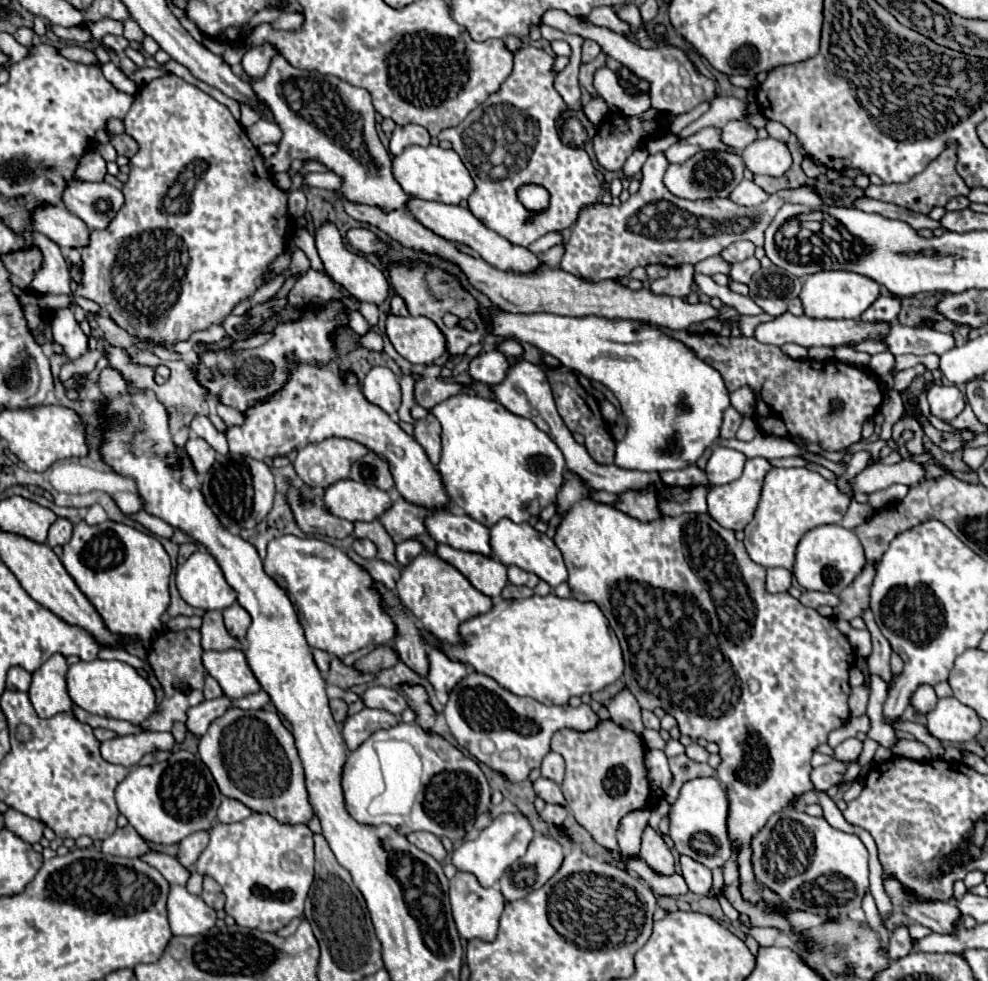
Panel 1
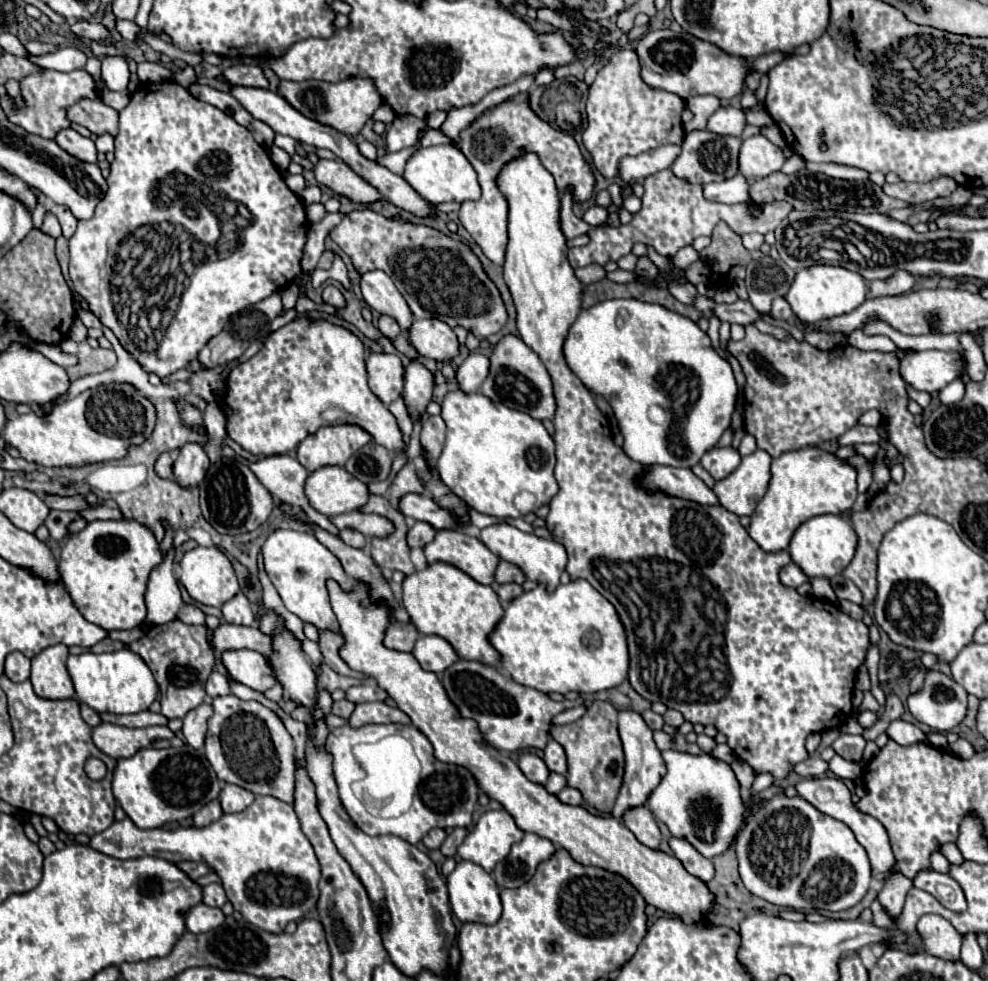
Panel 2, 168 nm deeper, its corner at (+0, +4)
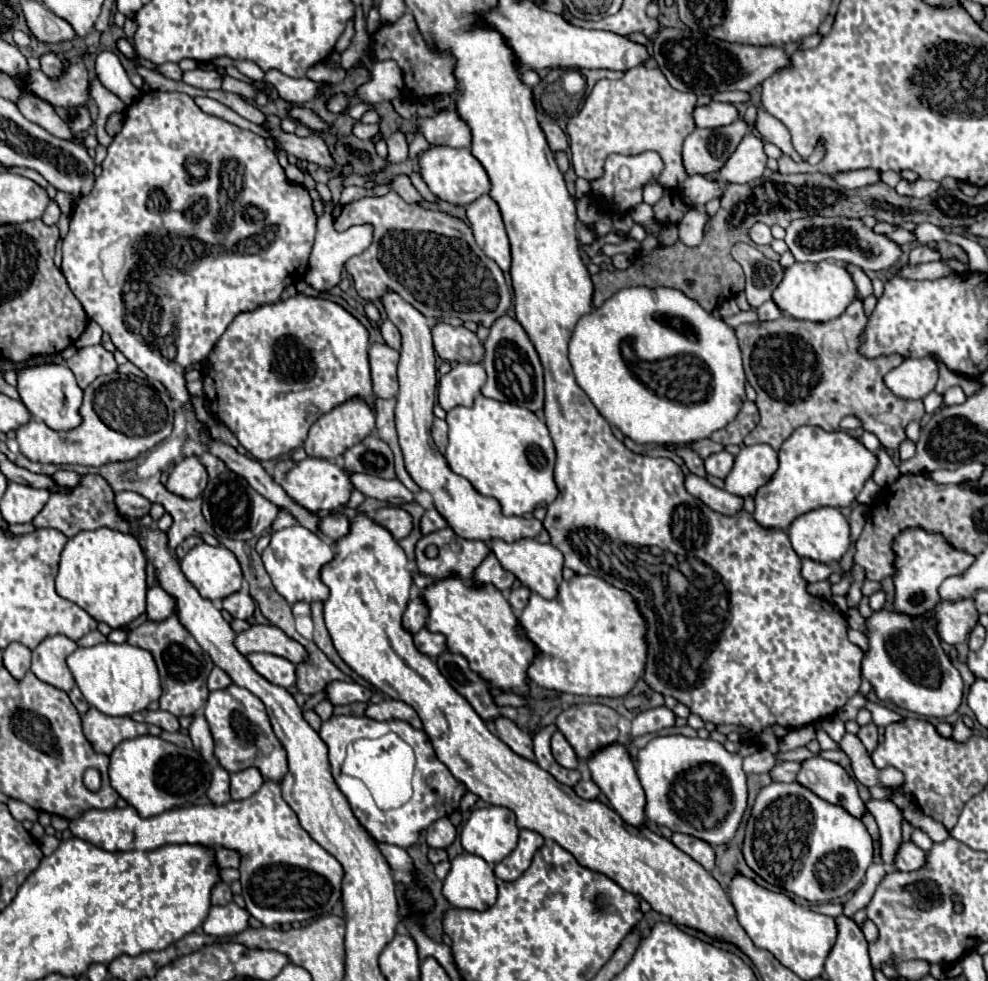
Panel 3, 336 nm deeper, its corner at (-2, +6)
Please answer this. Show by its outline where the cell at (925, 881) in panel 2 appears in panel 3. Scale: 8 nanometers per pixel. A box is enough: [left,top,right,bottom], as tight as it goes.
[894,842,926,872]

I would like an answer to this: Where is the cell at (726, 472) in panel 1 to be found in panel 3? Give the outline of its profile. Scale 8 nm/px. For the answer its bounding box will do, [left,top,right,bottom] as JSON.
[704,450,734,478]

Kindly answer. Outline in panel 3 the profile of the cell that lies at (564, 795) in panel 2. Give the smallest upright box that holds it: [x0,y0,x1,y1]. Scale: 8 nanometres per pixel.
[574,780,600,800]

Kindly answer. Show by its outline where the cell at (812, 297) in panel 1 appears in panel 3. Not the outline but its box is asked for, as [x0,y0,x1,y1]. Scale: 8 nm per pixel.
[772,260,856,322]

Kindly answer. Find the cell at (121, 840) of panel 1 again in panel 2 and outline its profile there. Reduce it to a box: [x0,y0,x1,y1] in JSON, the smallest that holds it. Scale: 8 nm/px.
[90,796,320,932]

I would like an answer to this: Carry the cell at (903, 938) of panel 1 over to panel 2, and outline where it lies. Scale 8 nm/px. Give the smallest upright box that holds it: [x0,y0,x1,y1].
[878,870,912,922]

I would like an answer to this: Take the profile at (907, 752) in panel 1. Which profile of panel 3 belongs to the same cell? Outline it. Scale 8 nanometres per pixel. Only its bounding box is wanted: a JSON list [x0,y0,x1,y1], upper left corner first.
[866,702,902,726]

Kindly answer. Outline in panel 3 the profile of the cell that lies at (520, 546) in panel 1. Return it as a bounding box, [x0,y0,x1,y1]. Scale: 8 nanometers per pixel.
[490,540,564,600]

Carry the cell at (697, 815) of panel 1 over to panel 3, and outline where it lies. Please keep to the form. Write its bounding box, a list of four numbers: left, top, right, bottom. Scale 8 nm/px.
[636,734,746,846]

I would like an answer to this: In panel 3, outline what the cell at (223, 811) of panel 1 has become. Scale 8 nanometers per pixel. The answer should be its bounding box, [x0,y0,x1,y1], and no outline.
[230,768,264,800]

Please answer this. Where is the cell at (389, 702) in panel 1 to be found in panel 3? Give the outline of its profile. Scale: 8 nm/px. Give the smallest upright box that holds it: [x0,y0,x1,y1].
[326,682,372,706]

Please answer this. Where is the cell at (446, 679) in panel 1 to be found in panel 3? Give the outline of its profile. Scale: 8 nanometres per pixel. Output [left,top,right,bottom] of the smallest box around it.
[414,628,446,658]

